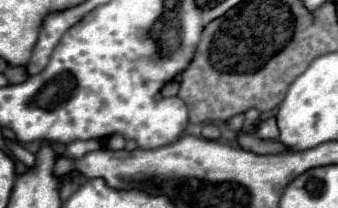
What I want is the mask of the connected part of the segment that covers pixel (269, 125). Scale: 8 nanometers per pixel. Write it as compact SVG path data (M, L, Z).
M267 117L267 119L261 119L255 129L253 129L253 135L261 137L261 139L267 139L267 141L273 141L277 139L279 131L277 131L277 123L275 123L275 117Z

